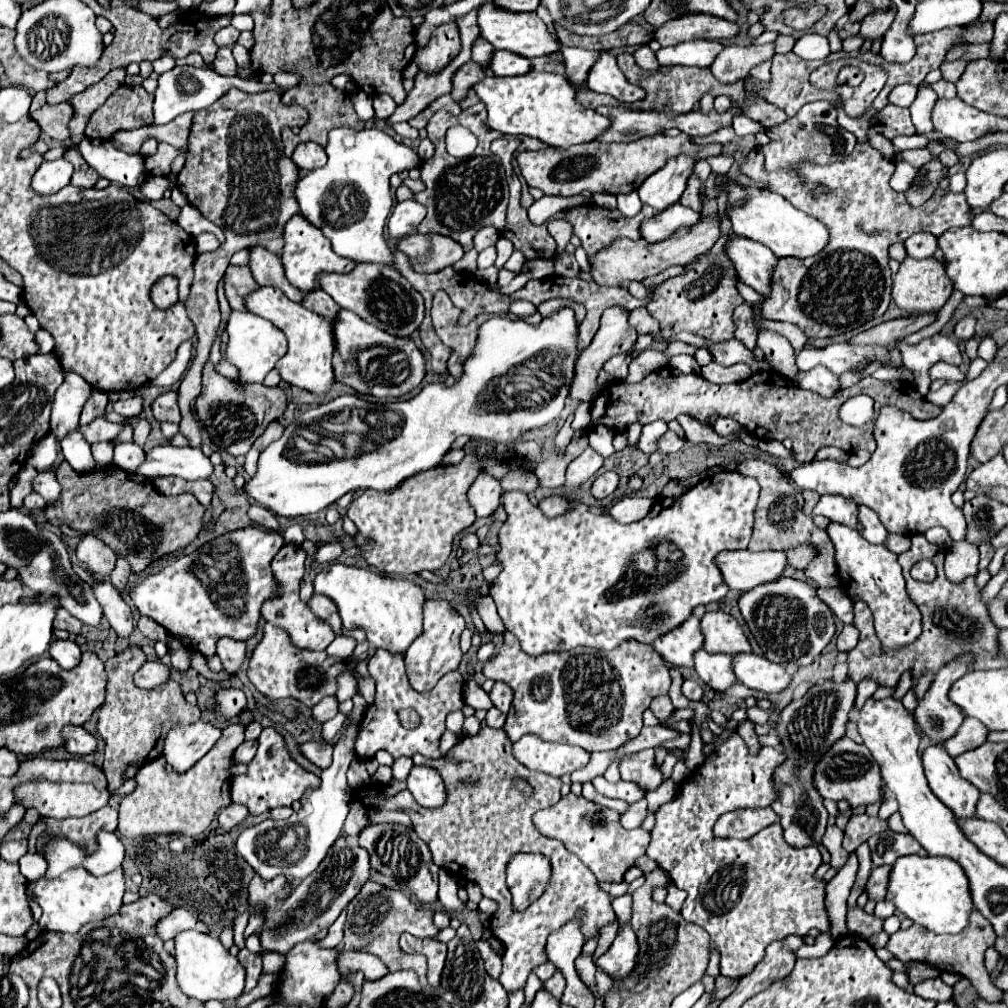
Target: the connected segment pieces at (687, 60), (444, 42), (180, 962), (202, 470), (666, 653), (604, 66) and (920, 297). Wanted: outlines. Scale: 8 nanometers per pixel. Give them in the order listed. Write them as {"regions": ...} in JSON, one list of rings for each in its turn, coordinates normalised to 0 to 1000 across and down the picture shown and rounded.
{"regions":[[[[688,40],[666,46],[666,48],[656,48],[650,56],[656,65],[666,65],[666,63],[680,63],[680,65],[691,65],[691,67],[703,67],[709,60],[709,56],[717,50],[713,42],[707,40]]],[[[439,24],[428,34],[424,46],[414,50],[412,62],[416,63],[416,69],[424,69],[424,71],[438,69],[439,65],[443,65],[443,62],[447,62],[447,58],[451,58],[451,54],[455,54],[455,46],[457,40],[453,26]]],[[[191,923],[176,927],[172,948],[176,952],[176,974],[186,988],[195,990],[199,994],[205,992],[223,994],[223,992],[235,992],[241,986],[243,960],[237,956],[235,948],[227,946],[227,942],[219,937],[215,929],[197,927]]],[[[154,442],[146,446],[144,458],[134,466],[134,470],[144,474],[176,472],[182,476],[201,476],[211,470],[211,460],[197,444]]],[[[686,611],[678,621],[666,625],[666,629],[660,629],[654,637],[648,637],[648,643],[660,657],[670,659],[672,663],[688,663],[688,649],[697,643],[697,635],[693,615]]],[[[598,54],[598,58],[590,63],[590,69],[586,69],[582,77],[582,85],[588,91],[594,93],[604,93],[614,101],[634,101],[640,97],[640,89],[636,85],[624,83],[618,71],[614,69],[612,56],[608,54]]],[[[898,256],[894,260],[892,270],[886,276],[886,298],[890,300],[892,306],[902,308],[906,312],[934,308],[943,292],[945,292],[945,280],[938,272],[938,262],[928,256],[918,256],[918,258]]]]}

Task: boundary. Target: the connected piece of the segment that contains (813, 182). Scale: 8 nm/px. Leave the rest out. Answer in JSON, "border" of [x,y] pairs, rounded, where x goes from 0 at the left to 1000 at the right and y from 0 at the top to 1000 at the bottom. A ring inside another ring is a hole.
{"border":[[[850,141],[848,149],[838,159],[826,161],[820,165],[813,165],[807,161],[795,161],[793,165],[785,165],[781,169],[775,167],[769,171],[761,171],[757,159],[759,157],[757,157],[755,147],[747,147],[741,153],[739,161],[735,163],[735,171],[743,175],[745,179],[763,183],[765,190],[775,192],[789,206],[814,218],[824,230],[824,240],[809,256],[799,256],[797,260],[793,260],[791,256],[773,256],[771,266],[769,266],[769,278],[765,280],[765,296],[759,296],[755,304],[757,315],[791,321],[803,335],[832,333],[848,325],[854,325],[856,321],[868,315],[874,315],[880,310],[882,296],[884,296],[884,266],[882,266],[882,244],[884,242],[898,240],[908,230],[938,232],[941,226],[961,224],[965,218],[963,204],[959,202],[957,190],[945,190],[941,187],[941,175],[938,175],[932,181],[932,187],[922,196],[922,200],[918,200],[912,206],[902,204],[902,200],[898,198],[898,192],[890,192],[882,185],[882,177],[886,173],[886,161],[880,159],[874,151],[870,151],[862,141]],[[811,185],[818,187],[818,190],[813,196],[807,194],[807,188]]]}

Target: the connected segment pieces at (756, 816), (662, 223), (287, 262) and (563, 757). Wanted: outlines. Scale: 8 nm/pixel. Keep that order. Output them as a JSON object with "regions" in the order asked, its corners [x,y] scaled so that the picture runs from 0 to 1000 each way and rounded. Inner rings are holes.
{"regions":[[[[765,800],[761,802],[735,802],[717,808],[709,817],[709,829],[713,831],[745,831],[753,823],[773,815],[773,810]]],[[[672,200],[656,210],[650,210],[646,216],[640,216],[636,220],[636,234],[642,240],[656,240],[658,236],[666,234],[674,224],[686,224],[693,216],[695,216],[693,210]]],[[[297,212],[293,216],[289,216],[289,220],[285,220],[285,224],[283,224],[283,244],[279,248],[279,258],[281,258],[283,270],[285,270],[285,278],[301,290],[314,288],[314,284],[316,284],[314,274],[320,270],[346,272],[352,266],[352,260],[348,260],[344,256],[336,256],[328,248],[328,240],[324,240],[320,230],[316,226],[309,224],[303,216],[297,216]]],[[[521,728],[509,738],[509,750],[525,764],[545,770],[559,770],[582,760],[586,748],[574,740],[541,736],[533,728]]]]}

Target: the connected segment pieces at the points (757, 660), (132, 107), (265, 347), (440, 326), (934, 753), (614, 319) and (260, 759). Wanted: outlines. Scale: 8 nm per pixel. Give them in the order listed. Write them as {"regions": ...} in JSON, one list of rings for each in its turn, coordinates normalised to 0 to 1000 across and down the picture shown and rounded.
{"regions":[[[[753,649],[727,651],[727,665],[731,669],[731,675],[737,677],[741,683],[761,688],[777,687],[785,677],[785,669],[779,665],[779,661],[763,657],[759,651]]],[[[118,85],[106,101],[96,107],[84,127],[86,137],[108,139],[112,131],[138,127],[152,121],[152,95],[142,85]]],[[[229,310],[225,329],[227,329],[225,357],[233,361],[237,367],[237,373],[233,377],[235,381],[261,379],[263,373],[273,365],[275,357],[281,355],[285,349],[283,331],[277,325],[273,325],[269,319],[265,319],[263,315],[257,315],[251,310]]],[[[441,290],[432,292],[428,315],[432,321],[434,333],[438,335],[438,339],[443,345],[447,345],[447,355],[443,359],[443,367],[449,375],[455,375],[455,371],[459,369],[457,361],[461,359],[463,351],[467,351],[467,347],[471,343],[475,321],[481,317],[479,313],[473,313],[467,317],[465,323],[453,323],[455,312],[457,312],[457,308],[447,302],[447,298]]],[[[936,740],[920,742],[916,746],[916,760],[922,782],[934,796],[943,802],[951,813],[967,812],[971,784],[951,770],[947,754],[936,744]]],[[[608,304],[608,306],[602,306],[598,315],[596,315],[596,323],[588,335],[588,339],[578,347],[578,351],[574,353],[574,359],[572,359],[572,365],[570,365],[570,375],[568,375],[568,381],[566,381],[566,391],[564,395],[568,397],[576,397],[576,399],[588,399],[590,393],[594,391],[594,383],[592,383],[592,371],[594,367],[598,365],[598,361],[610,353],[610,351],[616,351],[616,349],[622,349],[624,345],[630,343],[630,337],[632,337],[632,327],[624,321],[624,310],[616,304]]],[[[263,722],[257,730],[257,742],[253,752],[247,756],[247,764],[243,770],[235,770],[229,774],[229,790],[231,796],[247,800],[249,810],[257,810],[275,800],[289,800],[293,794],[299,794],[299,788],[307,782],[314,782],[314,770],[295,760],[283,744],[281,732],[271,724]]]]}

